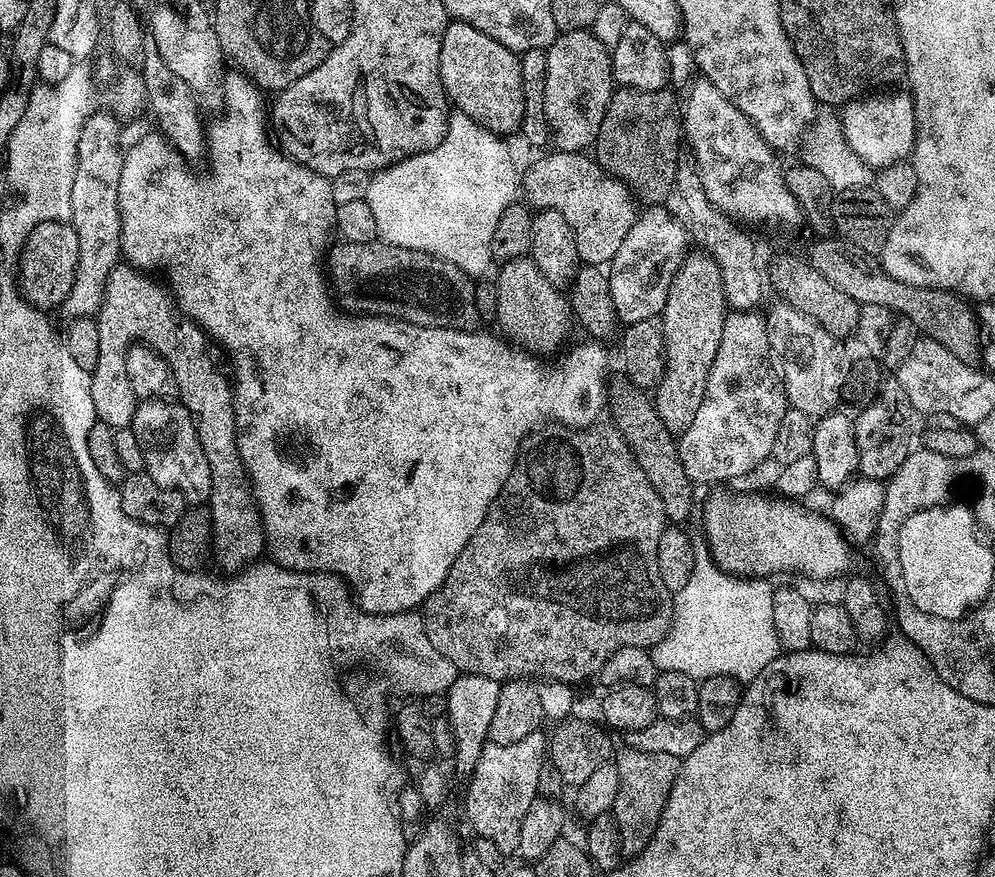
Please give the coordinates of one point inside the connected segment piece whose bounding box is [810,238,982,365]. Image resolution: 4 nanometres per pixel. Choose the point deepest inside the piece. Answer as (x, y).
(946, 317)

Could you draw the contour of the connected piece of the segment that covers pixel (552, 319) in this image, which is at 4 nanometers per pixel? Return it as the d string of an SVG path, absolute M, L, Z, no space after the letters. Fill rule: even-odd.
M528 256L505 260L499 268L500 273L494 277L498 294L495 323L500 324L499 331L529 353L558 351L568 332L568 323L571 325L574 320L569 297L565 293L563 296L560 293L563 291L552 284L550 278L546 278L546 274L542 274L542 270L538 270L536 263Z

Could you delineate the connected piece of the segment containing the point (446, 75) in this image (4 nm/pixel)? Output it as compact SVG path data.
M452 20L442 34L440 51L440 81L453 109L466 114L478 126L496 133L501 138L508 138L511 132L520 132L520 123L524 117L524 83L520 69L520 57L511 52L502 42L494 42L482 30L474 30L461 20Z

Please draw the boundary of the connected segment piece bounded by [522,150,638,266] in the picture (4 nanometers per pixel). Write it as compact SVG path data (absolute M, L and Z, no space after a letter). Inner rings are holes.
M552 150L549 156L538 157L525 172L523 169L522 196L533 209L558 210L570 222L578 254L588 266L611 265L618 246L622 246L622 238L626 238L638 215L627 186L602 171L595 159L584 152Z

